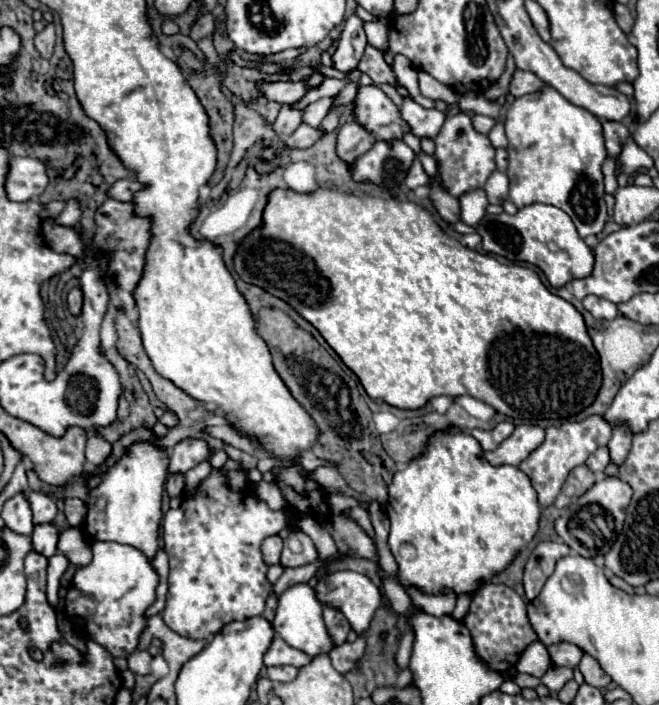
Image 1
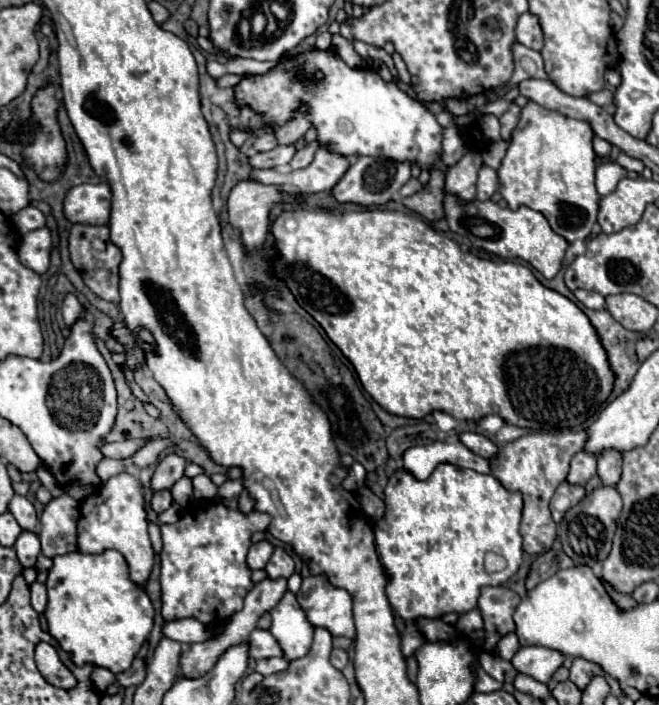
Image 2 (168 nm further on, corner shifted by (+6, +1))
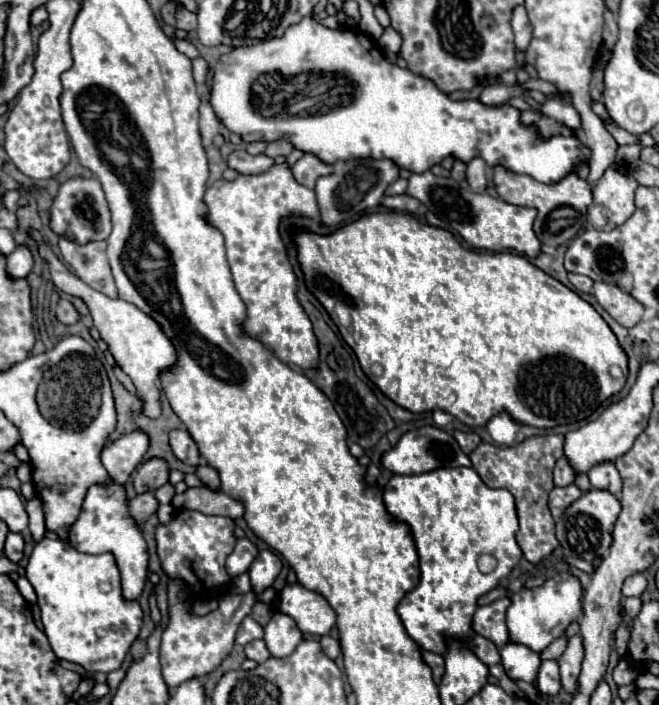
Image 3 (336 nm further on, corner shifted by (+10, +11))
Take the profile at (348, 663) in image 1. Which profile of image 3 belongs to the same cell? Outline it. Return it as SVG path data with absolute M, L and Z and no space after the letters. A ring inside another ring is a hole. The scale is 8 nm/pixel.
M322 635L322 637L320 637L320 647L322 647L322 651L324 651L330 659L336 659L336 657L340 655L340 643L338 643L334 637L330 637L330 635Z

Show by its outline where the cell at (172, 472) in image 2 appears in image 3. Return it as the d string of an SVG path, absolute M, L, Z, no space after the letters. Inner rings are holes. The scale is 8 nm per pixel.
M150 459L146 461L136 477L134 477L134 489L136 493L146 493L146 491L156 491L164 483L168 483L168 463L164 459Z

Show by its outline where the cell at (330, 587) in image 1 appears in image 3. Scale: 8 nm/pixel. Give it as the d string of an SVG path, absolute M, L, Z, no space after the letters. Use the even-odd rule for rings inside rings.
M298 583L280 591L278 611L292 617L302 633L328 635L336 623L336 613L328 601L320 593L308 591Z

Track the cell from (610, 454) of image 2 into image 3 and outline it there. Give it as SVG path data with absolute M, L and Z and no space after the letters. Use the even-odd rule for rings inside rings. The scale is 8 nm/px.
M598 463L588 471L588 479L592 483L594 489L604 489L610 491L614 495L620 495L622 489L622 479L618 469L614 467L614 463Z

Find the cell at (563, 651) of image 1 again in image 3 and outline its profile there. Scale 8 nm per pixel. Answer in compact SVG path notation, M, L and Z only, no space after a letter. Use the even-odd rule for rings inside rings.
M506 643L500 651L502 655L502 667L506 671L506 675L512 681L534 681L540 669L540 655L534 653L532 649L518 645L518 643Z

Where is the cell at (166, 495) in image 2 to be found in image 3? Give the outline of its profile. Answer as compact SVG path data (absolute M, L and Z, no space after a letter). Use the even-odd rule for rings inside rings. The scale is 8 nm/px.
M142 493L136 495L134 499L128 499L128 511L130 517L136 521L136 525L142 525L158 507L158 501L154 499L152 493Z

